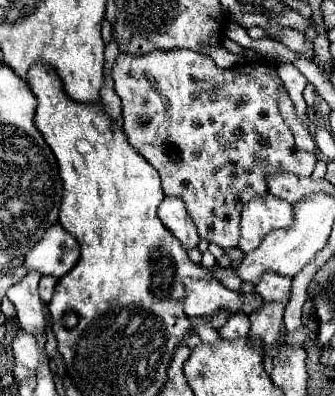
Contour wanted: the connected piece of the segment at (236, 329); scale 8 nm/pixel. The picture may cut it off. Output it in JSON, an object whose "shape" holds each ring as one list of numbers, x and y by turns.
{"shape":[[238,314,238,316,230,316,228,322,218,330,218,334,220,334,220,338,234,340,234,338,248,336,248,330,250,330,248,316,246,314]]}

